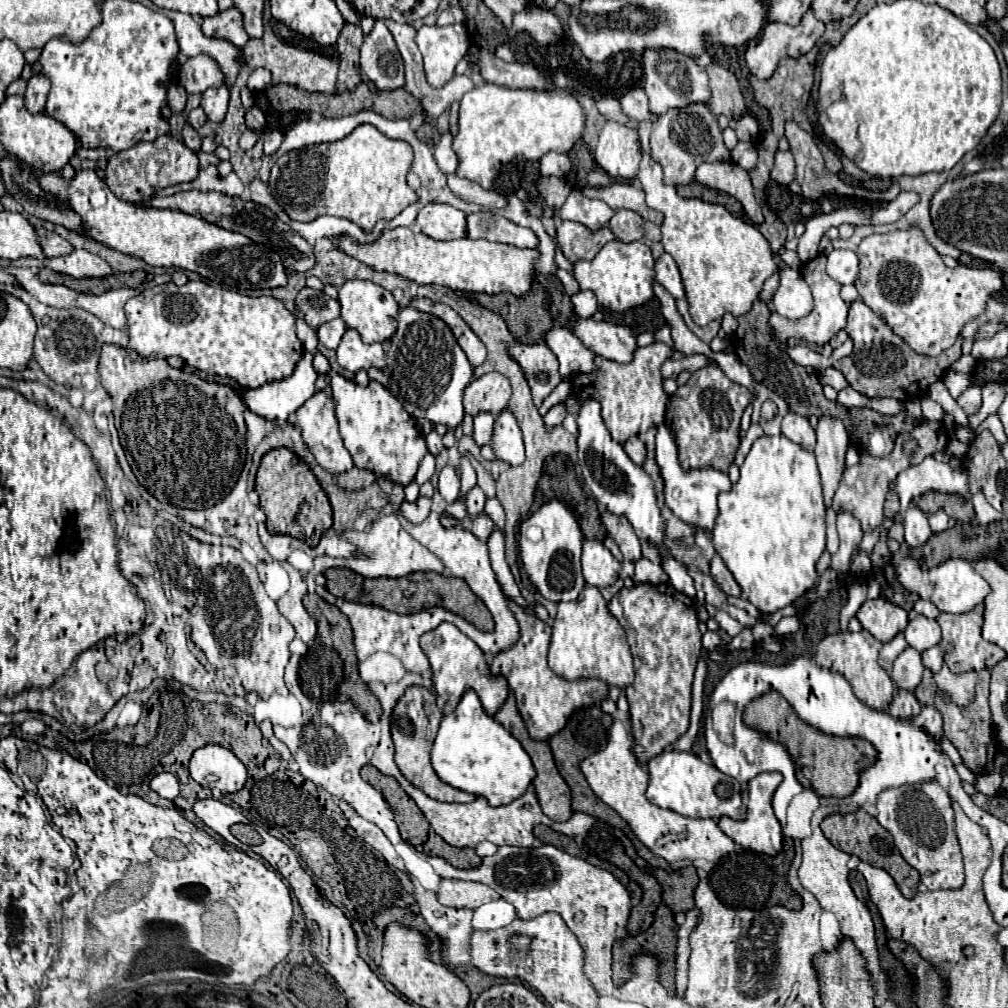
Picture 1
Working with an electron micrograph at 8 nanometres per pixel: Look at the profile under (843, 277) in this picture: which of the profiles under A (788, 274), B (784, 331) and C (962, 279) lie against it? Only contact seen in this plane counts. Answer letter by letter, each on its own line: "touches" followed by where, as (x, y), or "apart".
A: apart
B: touches (829, 274)
C: touches (858, 266)

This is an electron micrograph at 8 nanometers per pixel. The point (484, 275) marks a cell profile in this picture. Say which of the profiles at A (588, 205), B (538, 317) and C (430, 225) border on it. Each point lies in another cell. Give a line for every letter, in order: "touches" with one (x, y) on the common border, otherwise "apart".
A: apart
B: touches (504, 292)
C: touches (436, 239)

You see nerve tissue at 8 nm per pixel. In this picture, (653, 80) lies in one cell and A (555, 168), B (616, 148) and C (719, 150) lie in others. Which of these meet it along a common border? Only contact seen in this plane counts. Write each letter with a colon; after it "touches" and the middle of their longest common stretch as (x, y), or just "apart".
A: apart
B: apart
C: touches (680, 107)

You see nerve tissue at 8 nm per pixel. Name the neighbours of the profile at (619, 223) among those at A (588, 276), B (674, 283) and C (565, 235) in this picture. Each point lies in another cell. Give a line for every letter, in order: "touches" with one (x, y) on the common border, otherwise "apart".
A: touches (629, 242)
B: apart
C: touches (611, 231)

